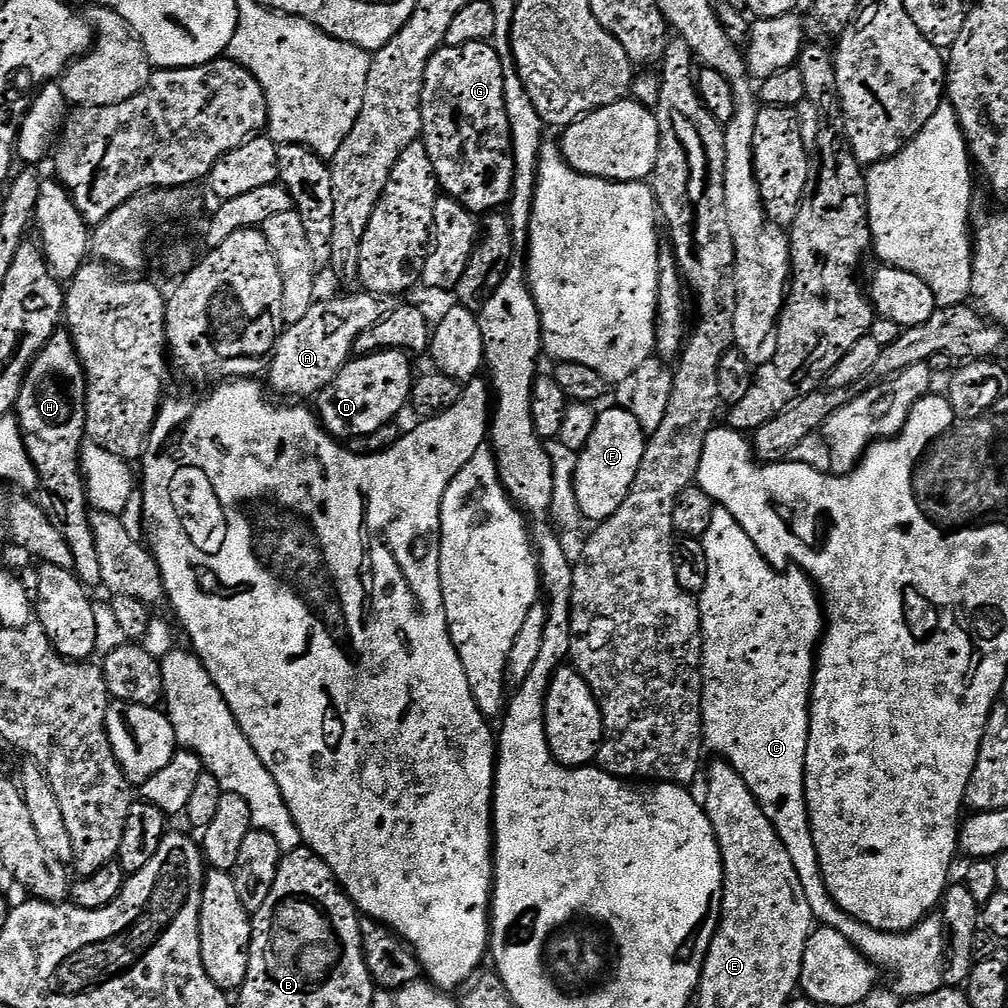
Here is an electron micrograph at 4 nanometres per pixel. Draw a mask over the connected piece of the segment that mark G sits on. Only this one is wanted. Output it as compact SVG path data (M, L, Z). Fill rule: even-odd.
M479 40L478 42L466 42L465 44L449 44L437 48L436 53L428 60L424 71L422 94L420 95L420 113L422 114L422 142L426 146L426 154L430 154L431 165L434 166L434 174L439 189L448 196L453 196L459 204L473 214L492 214L509 203L512 195L512 180L516 177L516 163L512 153L512 131L506 114L506 102L504 101L504 69L500 65L500 55L496 53L491 43Z

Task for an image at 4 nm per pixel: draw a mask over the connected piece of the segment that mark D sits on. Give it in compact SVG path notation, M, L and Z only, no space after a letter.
M393 350L349 359L332 383L319 393L318 419L324 431L337 441L347 442L354 436L374 434L374 430L391 425L412 395L414 371L407 359L403 351Z

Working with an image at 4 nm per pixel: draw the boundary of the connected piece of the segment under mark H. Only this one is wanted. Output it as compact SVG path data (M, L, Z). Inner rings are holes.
M67 331L53 332L44 347L32 360L28 373L20 386L20 393L16 398L14 415L20 422L20 434L24 437L24 448L28 451L28 459L39 476L38 503L40 509L47 514L55 528L60 529L66 546L70 546L70 554L74 565L75 575L81 584L94 586L100 584L98 553L95 549L94 534L89 524L90 507L88 494L85 492L85 482L81 476L81 449L86 440L84 430L84 368L76 354L76 347L72 344L72 337Z

